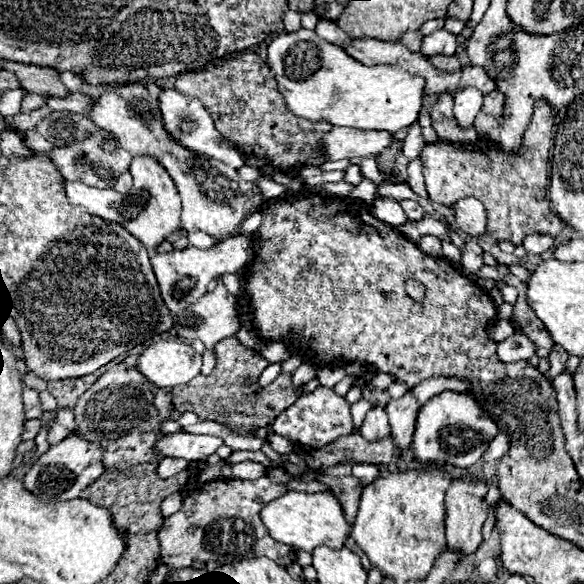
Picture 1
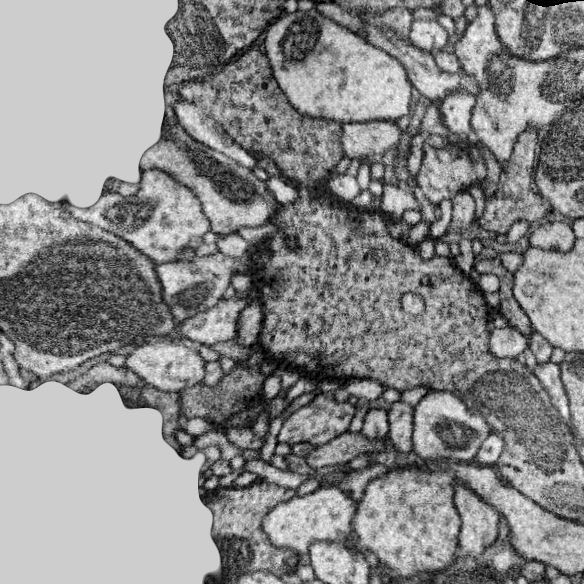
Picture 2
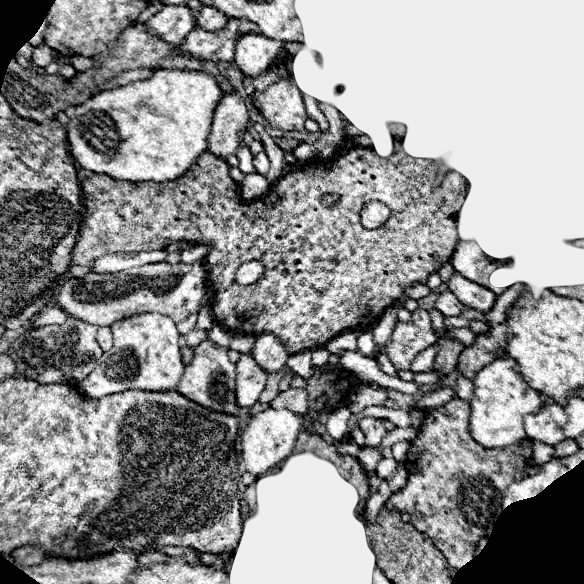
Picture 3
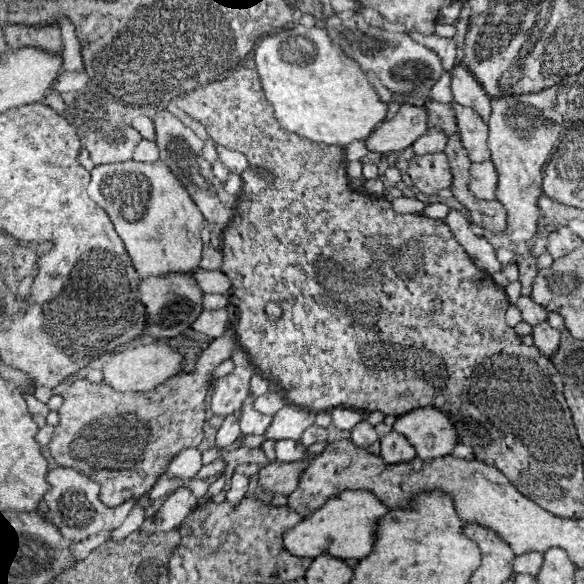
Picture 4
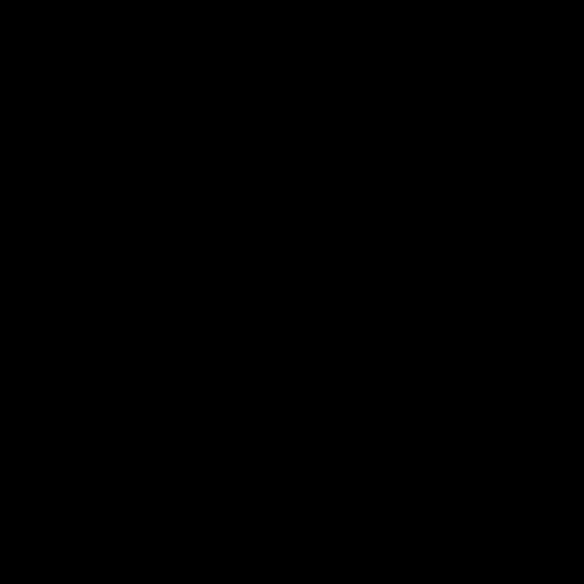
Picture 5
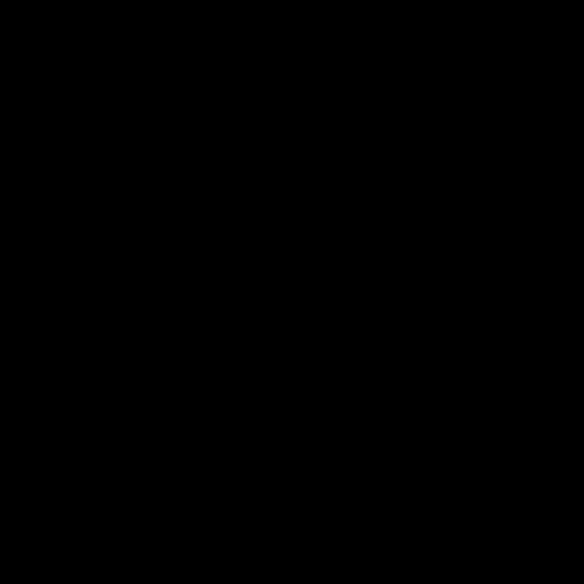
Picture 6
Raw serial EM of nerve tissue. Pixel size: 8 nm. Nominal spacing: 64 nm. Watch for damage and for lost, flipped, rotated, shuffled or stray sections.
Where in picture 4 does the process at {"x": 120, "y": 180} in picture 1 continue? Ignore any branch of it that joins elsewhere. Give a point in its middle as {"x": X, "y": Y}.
{"x": 147, "y": 153}

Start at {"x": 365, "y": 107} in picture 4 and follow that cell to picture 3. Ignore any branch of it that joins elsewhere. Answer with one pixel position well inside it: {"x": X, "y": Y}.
{"x": 152, "y": 131}

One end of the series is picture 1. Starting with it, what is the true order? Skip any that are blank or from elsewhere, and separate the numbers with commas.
1, 2, 3, 4

